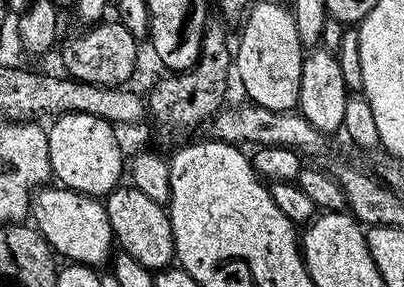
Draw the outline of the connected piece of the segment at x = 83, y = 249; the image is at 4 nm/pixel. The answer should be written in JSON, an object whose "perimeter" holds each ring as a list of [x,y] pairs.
{"perimeter":[[[60,185],[46,186],[38,190],[31,200],[31,219],[54,252],[61,257],[66,255],[66,260],[98,265],[105,258],[106,262],[114,250],[115,240],[107,209],[100,198],[92,195],[84,195]]]}

